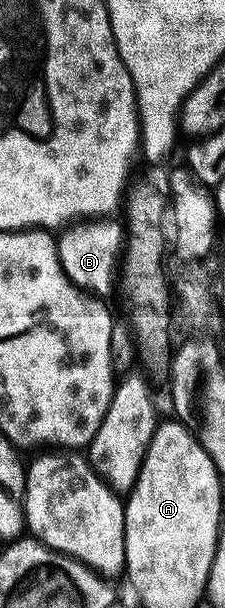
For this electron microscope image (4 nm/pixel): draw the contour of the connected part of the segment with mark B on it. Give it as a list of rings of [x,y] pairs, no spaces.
[[[108,217],[99,221],[86,221],[69,226],[61,230],[58,235],[56,252],[60,258],[60,264],[69,282],[84,293],[91,293],[96,297],[113,294],[114,284],[118,279],[118,260],[122,255],[122,246],[126,239],[126,231]]]

